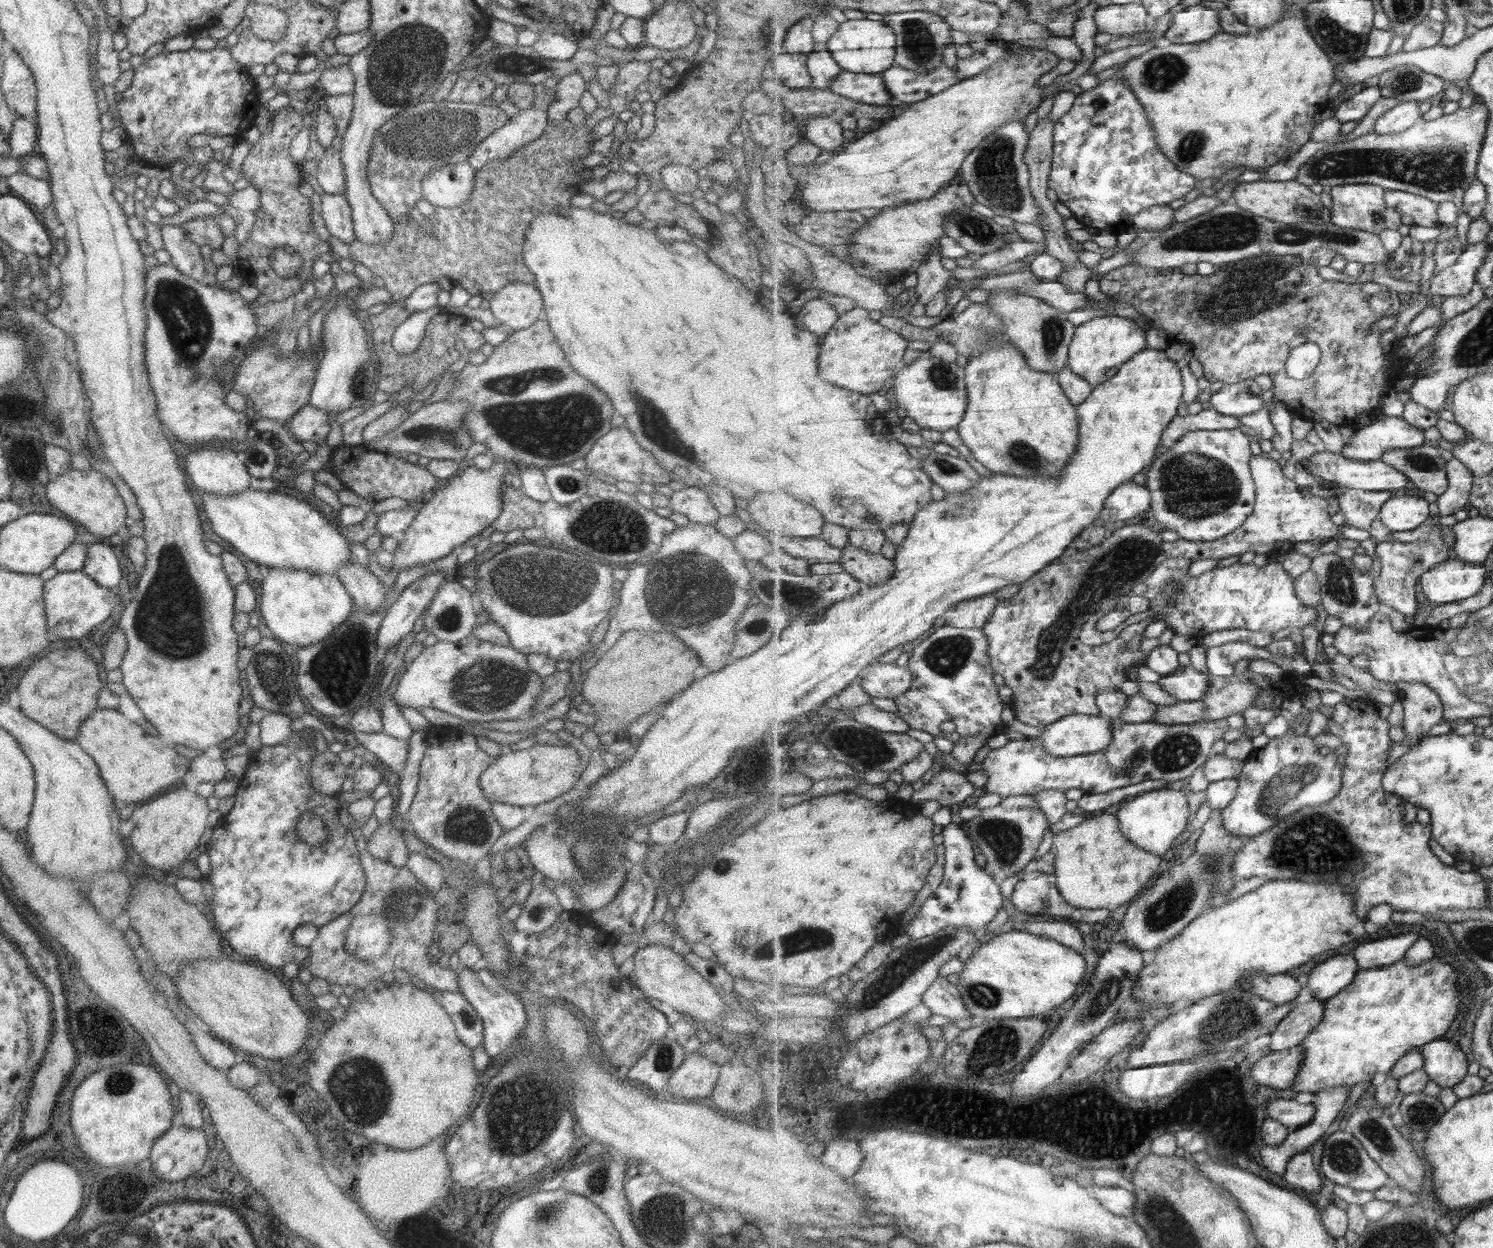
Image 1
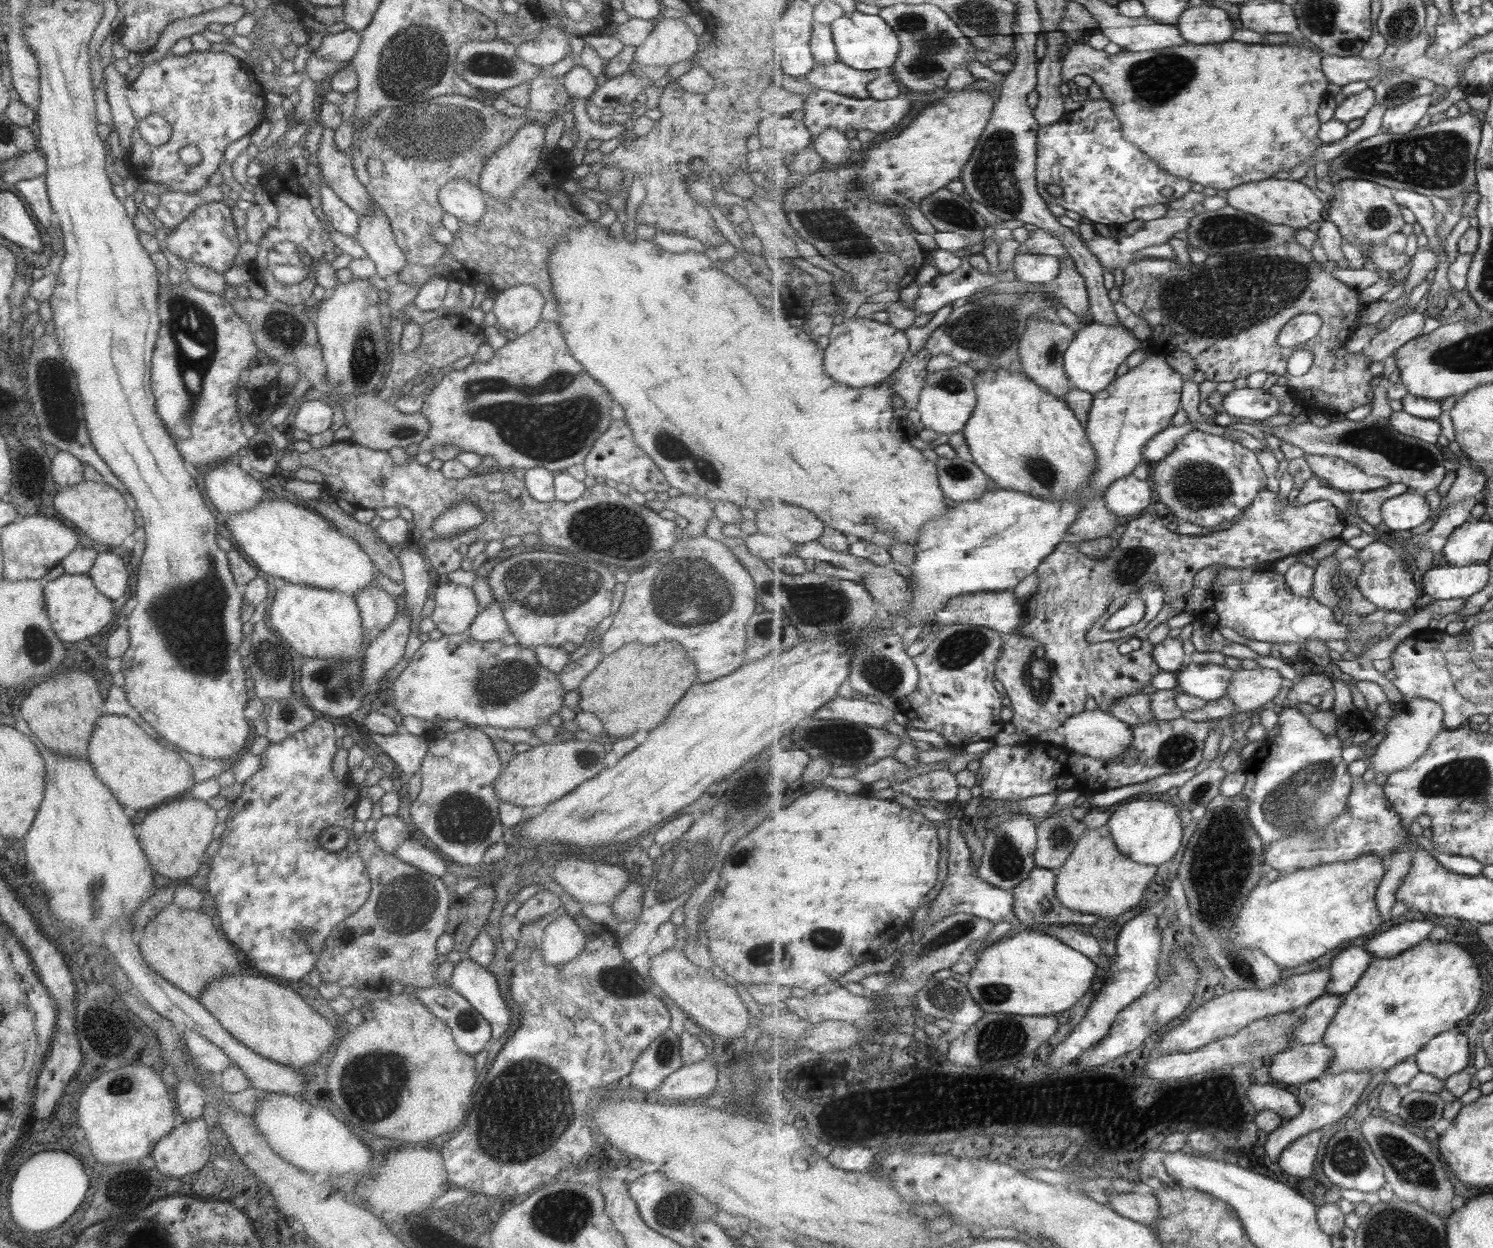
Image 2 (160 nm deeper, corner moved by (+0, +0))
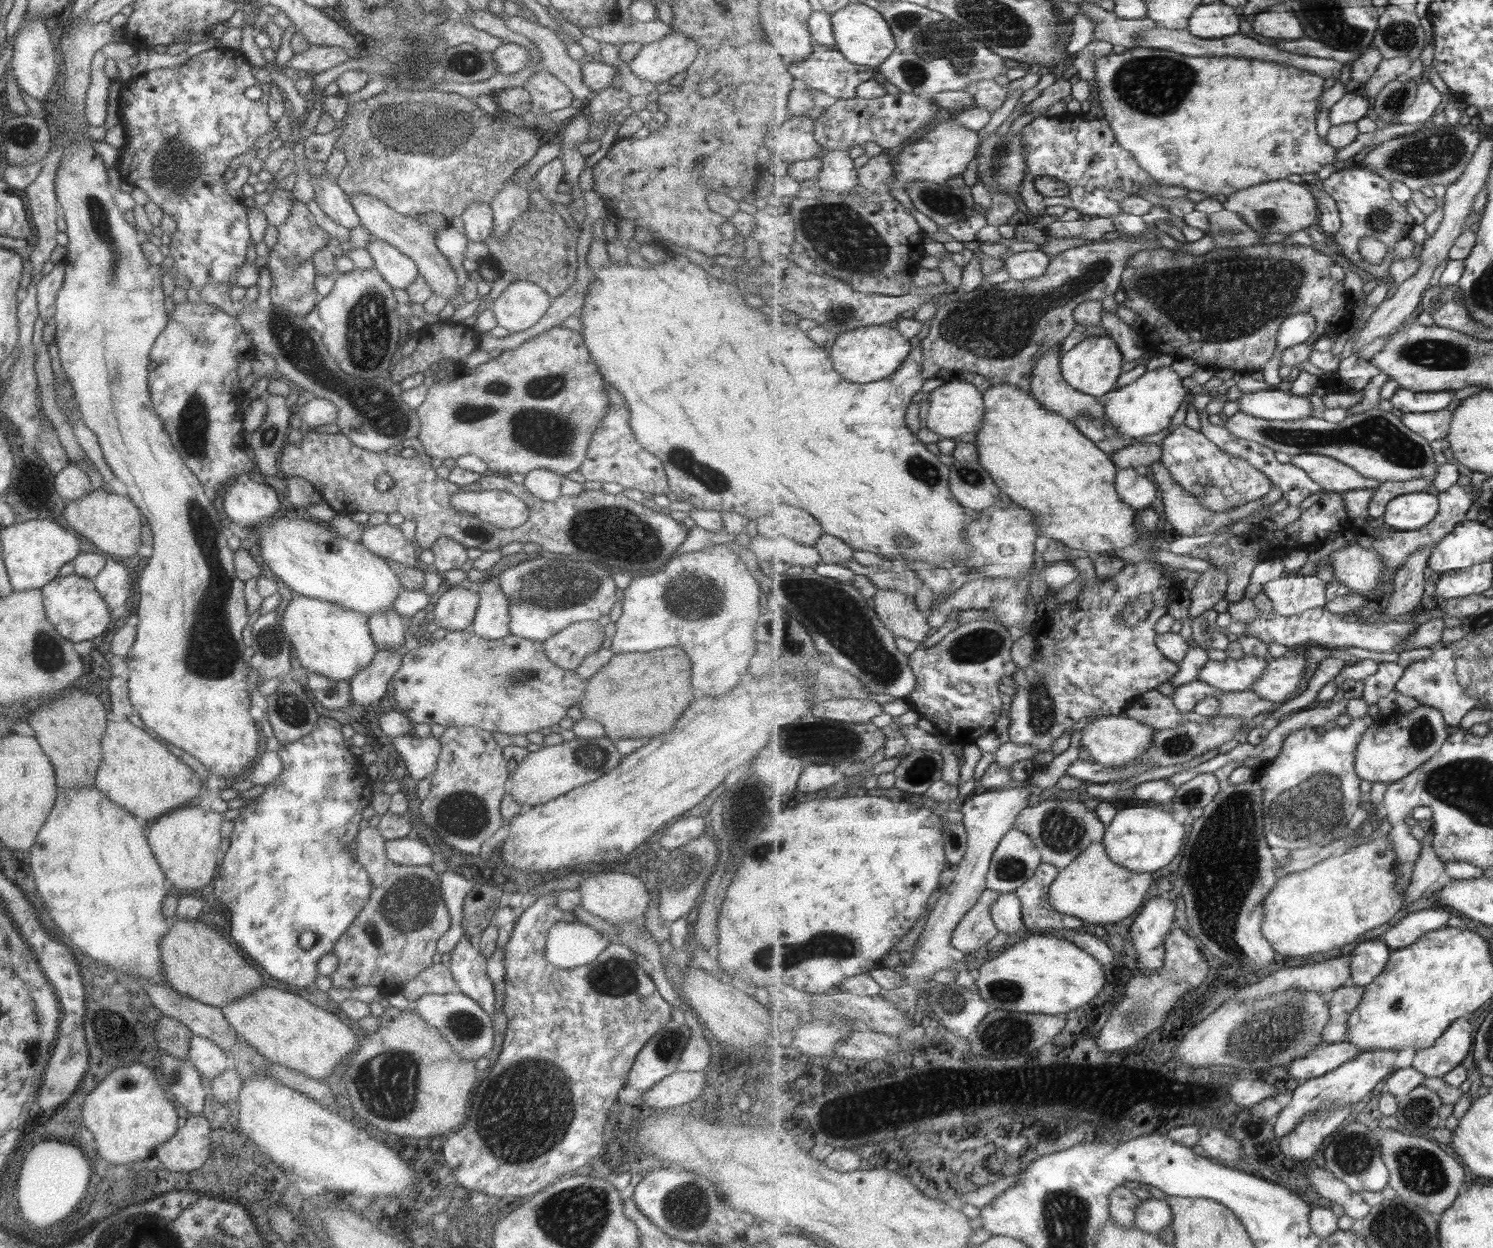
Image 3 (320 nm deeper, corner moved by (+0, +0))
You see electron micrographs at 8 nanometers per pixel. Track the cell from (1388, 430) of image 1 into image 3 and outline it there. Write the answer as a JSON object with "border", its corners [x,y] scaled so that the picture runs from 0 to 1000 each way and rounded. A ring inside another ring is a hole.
{"border":[[[965,329],[956,332],[941,331],[939,332],[938,337],[942,343],[960,356],[963,353],[969,353],[973,337],[973,330]]]}

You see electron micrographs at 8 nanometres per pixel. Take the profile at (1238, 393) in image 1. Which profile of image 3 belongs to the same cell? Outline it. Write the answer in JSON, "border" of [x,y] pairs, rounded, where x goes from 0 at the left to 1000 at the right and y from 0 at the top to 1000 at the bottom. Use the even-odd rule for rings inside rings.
{"border":[[[860,310],[834,315],[829,322],[830,329],[846,337],[867,337],[879,333],[879,324],[877,319]]]}

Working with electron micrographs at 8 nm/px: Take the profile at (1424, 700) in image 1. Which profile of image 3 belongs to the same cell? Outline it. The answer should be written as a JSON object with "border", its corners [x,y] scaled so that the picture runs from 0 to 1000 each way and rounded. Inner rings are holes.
{"border":[[[950,564],[944,571],[934,567],[926,576],[922,576],[914,588],[908,603],[908,618],[913,625],[930,629],[941,624],[952,612],[958,609],[970,595],[973,587],[965,569]]]}

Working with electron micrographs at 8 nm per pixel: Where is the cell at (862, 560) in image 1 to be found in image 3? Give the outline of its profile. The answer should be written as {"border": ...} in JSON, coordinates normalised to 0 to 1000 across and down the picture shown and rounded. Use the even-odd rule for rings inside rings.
{"border":[[[588,471],[584,482],[590,498],[601,510],[617,516],[626,505],[622,499],[622,490],[615,489],[612,478],[604,473]]]}

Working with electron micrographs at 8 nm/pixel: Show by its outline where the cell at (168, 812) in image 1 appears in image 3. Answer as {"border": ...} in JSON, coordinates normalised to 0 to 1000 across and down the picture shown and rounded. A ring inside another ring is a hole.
{"border":[[[130,643],[107,654],[100,663],[98,674],[111,705],[117,711],[118,716],[119,713],[133,715],[143,705],[149,685],[147,683],[147,662],[149,657],[149,651],[136,649]]]}

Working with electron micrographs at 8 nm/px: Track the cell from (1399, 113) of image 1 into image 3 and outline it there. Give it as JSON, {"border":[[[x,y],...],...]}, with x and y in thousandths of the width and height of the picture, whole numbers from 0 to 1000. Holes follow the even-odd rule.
{"border":[[[958,65],[950,67],[950,76],[945,87],[940,88],[936,93],[936,98],[940,99],[953,99],[958,96],[968,83],[967,74],[964,74]]]}

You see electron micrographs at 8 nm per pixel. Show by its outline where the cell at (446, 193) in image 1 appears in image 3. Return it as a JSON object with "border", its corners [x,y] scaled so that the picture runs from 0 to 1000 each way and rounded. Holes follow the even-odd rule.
{"border":[[[316,162],[309,171],[309,187],[315,194],[324,194],[327,188],[330,188],[330,168],[326,163]]]}

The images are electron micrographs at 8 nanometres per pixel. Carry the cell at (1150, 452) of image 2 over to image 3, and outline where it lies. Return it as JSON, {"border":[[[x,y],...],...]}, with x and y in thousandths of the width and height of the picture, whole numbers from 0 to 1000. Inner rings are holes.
{"border":[[[760,355],[744,363],[743,365],[749,376],[772,373],[774,370],[778,369],[778,357],[779,356]]]}

